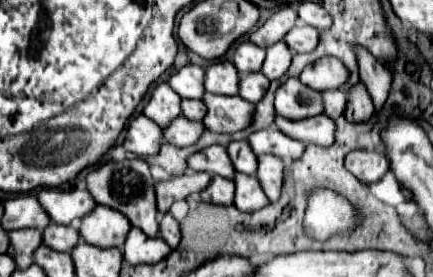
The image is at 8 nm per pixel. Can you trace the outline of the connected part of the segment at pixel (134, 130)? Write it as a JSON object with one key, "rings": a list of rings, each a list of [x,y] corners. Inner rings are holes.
{"rings":[[[137,115],[131,119],[127,137],[123,141],[123,147],[139,157],[151,157],[157,155],[163,143],[163,129],[151,121],[145,115]]]}

